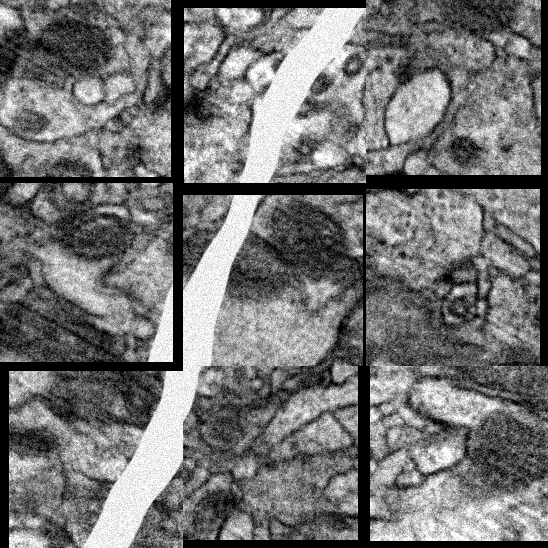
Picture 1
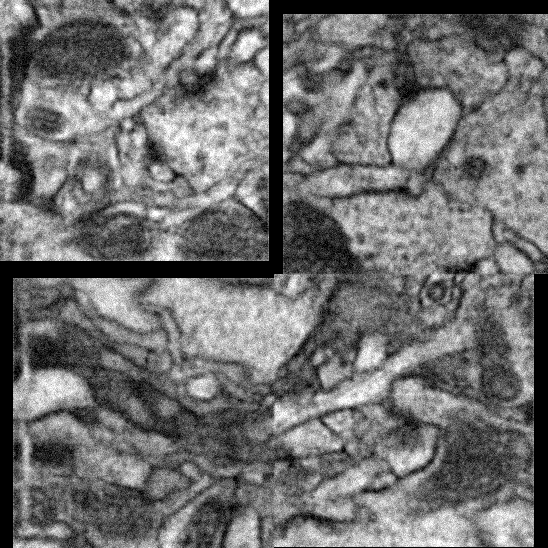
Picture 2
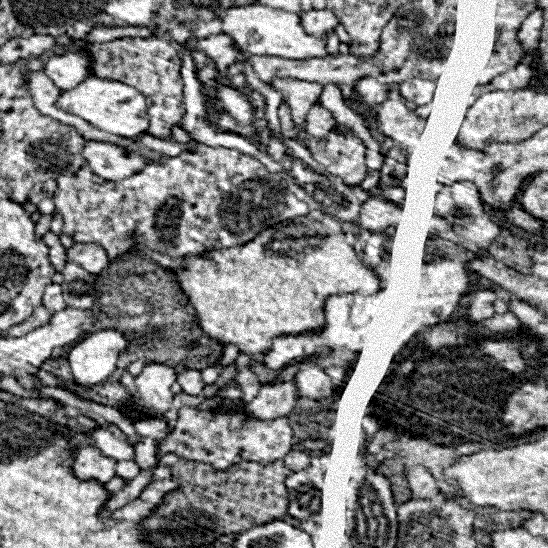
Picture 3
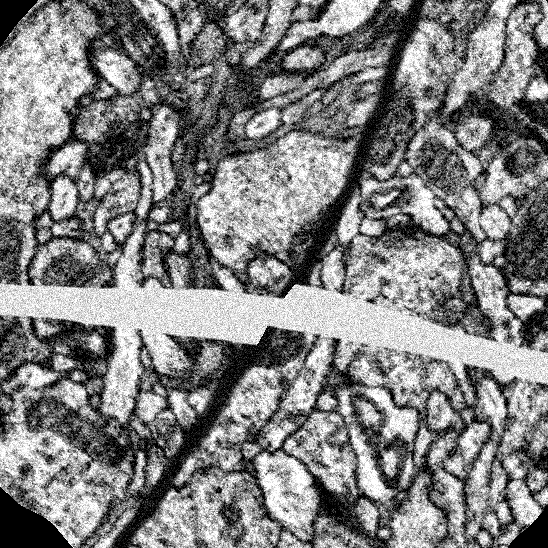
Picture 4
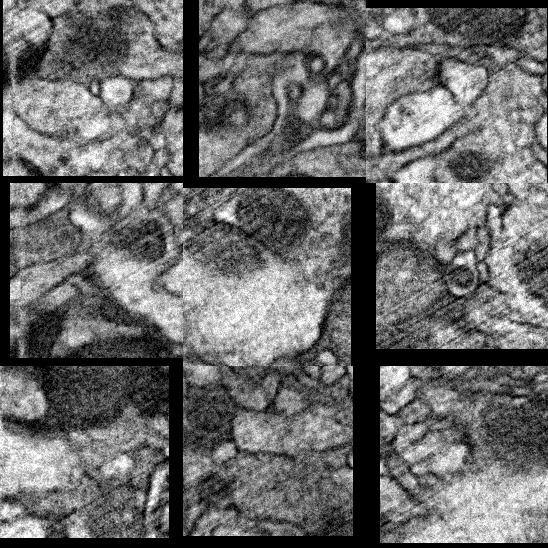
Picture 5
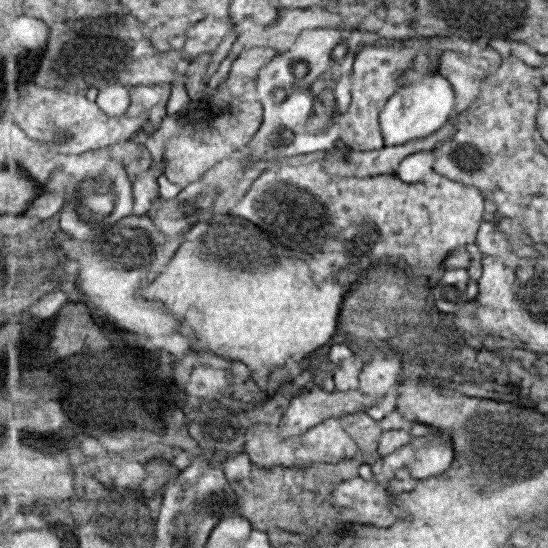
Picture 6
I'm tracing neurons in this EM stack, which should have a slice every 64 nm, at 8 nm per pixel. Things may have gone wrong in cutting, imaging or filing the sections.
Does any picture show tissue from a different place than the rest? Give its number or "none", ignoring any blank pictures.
none

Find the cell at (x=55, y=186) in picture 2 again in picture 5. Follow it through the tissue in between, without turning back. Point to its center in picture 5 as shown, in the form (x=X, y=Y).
(x=54, y=200)

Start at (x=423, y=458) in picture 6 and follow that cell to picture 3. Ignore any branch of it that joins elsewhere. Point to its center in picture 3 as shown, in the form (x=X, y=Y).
(x=89, y=463)

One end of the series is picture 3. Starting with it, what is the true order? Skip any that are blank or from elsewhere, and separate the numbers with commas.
3, 5, 6, 1, 2, 4

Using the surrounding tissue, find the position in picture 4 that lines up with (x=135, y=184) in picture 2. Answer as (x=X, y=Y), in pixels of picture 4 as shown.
(x=404, y=194)

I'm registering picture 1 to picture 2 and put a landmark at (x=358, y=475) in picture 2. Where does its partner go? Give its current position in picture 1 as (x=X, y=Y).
(x=381, y=472)

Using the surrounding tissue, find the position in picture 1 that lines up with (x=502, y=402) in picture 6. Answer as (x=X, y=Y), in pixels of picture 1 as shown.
(x=524, y=403)

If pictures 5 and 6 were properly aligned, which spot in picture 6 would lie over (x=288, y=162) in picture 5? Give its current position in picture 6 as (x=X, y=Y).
(x=272, y=168)

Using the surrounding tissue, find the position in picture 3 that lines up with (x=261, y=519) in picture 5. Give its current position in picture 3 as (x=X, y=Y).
(x=259, y=529)

